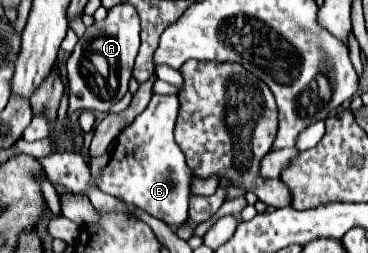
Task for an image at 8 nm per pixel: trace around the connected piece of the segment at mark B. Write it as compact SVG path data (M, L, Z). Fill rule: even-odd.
M153 95L147 109L135 117L135 121L117 137L117 145L111 153L111 161L103 169L99 189L143 209L151 217L165 221L167 225L181 225L187 221L189 183L191 169L185 163L185 155L173 139L173 127L179 111L177 95Z

